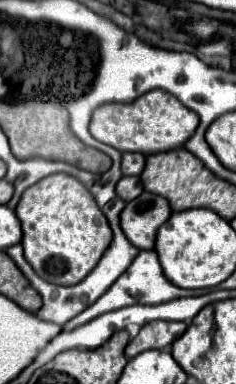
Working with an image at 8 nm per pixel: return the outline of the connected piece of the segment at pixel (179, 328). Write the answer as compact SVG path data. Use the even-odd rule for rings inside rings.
M157 320L157 322L145 324L141 328L141 332L127 344L125 356L133 358L139 352L145 352L145 350L151 350L151 348L167 348L185 330L187 330L185 322L163 322L163 320Z

